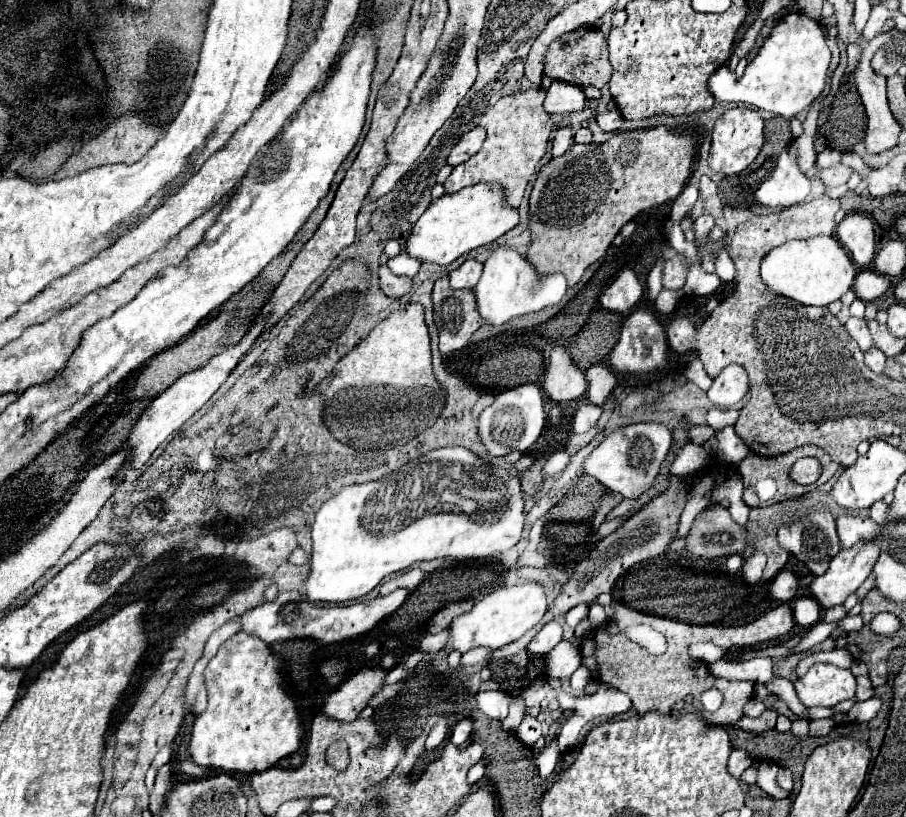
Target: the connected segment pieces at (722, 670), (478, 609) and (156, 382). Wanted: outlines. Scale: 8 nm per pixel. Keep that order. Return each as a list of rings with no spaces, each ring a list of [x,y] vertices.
[[[751,658],[747,662],[715,662],[715,664],[709,664],[709,668],[713,674],[725,676],[727,680],[769,682],[773,676],[771,658]]]
[[[519,584],[519,586],[501,586],[491,594],[473,602],[473,608],[463,616],[457,616],[449,626],[449,640],[443,650],[449,654],[459,650],[465,654],[469,648],[503,648],[519,640],[527,630],[531,630],[547,610],[547,596],[539,584]]]
[[[355,148],[355,150],[347,156],[345,164],[337,170],[337,176],[335,176],[335,180],[333,180],[333,184],[331,184],[329,194],[325,196],[325,200],[321,200],[321,204],[317,206],[317,212],[313,212],[313,216],[309,216],[309,220],[301,226],[301,232],[297,232],[293,244],[289,244],[289,248],[285,248],[285,252],[283,252],[281,256],[277,256],[277,260],[273,260],[273,264],[269,264],[269,268],[265,268],[265,272],[261,272],[261,276],[257,276],[257,280],[253,280],[253,284],[249,284],[249,288],[245,288],[245,292],[239,292],[237,296],[233,296],[233,300],[227,300],[227,302],[223,304],[223,308],[221,308],[221,312],[219,312],[217,318],[213,318],[211,322],[207,322],[203,328],[197,328],[195,332],[191,332],[191,334],[189,334],[183,342],[179,342],[177,346],[167,348],[165,352],[157,354],[157,356],[141,370],[141,374],[137,376],[133,388],[129,390],[129,400],[153,398],[153,396],[165,392],[177,378],[181,378],[181,376],[187,374],[187,372],[193,372],[193,370],[201,368],[201,366],[207,364],[213,356],[217,356],[217,354],[221,354],[223,350],[235,346],[235,344],[247,334],[249,326],[251,326],[251,324],[257,320],[257,316],[261,314],[261,308],[263,308],[265,302],[271,298],[273,290],[277,288],[277,284],[279,284],[281,278],[285,276],[287,268],[291,266],[291,262],[295,260],[295,256],[301,252],[303,244],[305,244],[305,242],[315,234],[315,230],[319,228],[321,220],[325,218],[325,214],[327,214],[327,210],[329,210],[331,202],[333,202],[333,196],[335,196],[335,192],[337,192],[341,180],[345,178],[345,172],[351,168],[351,164],[353,164],[357,152],[359,152],[359,148]]]

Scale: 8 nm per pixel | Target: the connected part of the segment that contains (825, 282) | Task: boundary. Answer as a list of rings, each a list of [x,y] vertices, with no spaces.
[[[833,236],[789,240],[773,248],[773,252],[769,252],[761,262],[761,278],[773,292],[807,306],[829,306],[831,302],[841,300],[841,296],[853,286],[855,274],[857,268],[851,256]]]

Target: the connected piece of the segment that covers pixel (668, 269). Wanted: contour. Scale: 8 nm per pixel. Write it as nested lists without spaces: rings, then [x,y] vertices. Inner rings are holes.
[[[681,256],[667,260],[663,264],[663,286],[669,290],[681,290],[685,284],[685,274],[687,274],[687,270],[681,262]]]

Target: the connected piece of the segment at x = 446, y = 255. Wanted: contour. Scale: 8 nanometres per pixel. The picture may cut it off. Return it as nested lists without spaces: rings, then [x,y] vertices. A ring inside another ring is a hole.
[[[477,184],[461,188],[453,194],[443,194],[421,214],[407,240],[405,252],[421,262],[451,264],[461,254],[489,244],[519,224],[517,208],[505,204],[505,190],[501,184]]]

